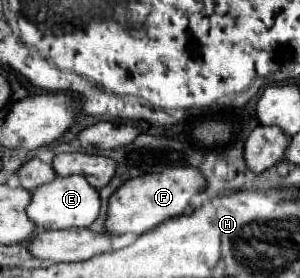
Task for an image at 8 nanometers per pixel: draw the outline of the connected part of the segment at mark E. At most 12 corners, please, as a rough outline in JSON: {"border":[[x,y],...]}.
{"border":[[82,177],[38,187],[26,209],[44,229],[88,227],[100,195]]}

